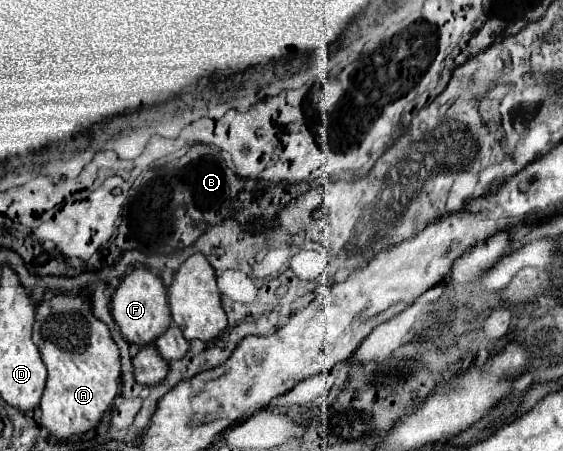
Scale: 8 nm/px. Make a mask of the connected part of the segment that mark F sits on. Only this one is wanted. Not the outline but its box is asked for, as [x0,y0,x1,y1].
[110,269,172,347]

